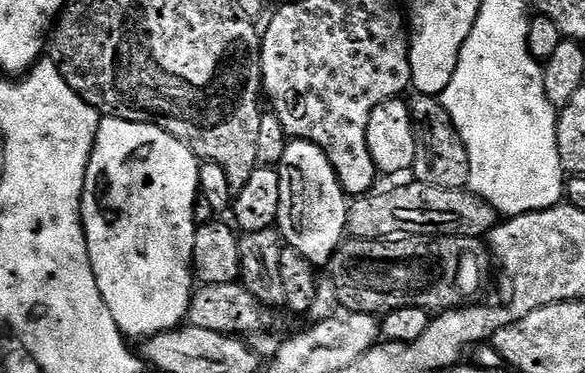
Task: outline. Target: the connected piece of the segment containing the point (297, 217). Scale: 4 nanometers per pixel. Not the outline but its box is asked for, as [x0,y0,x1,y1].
[276,139,348,269]

